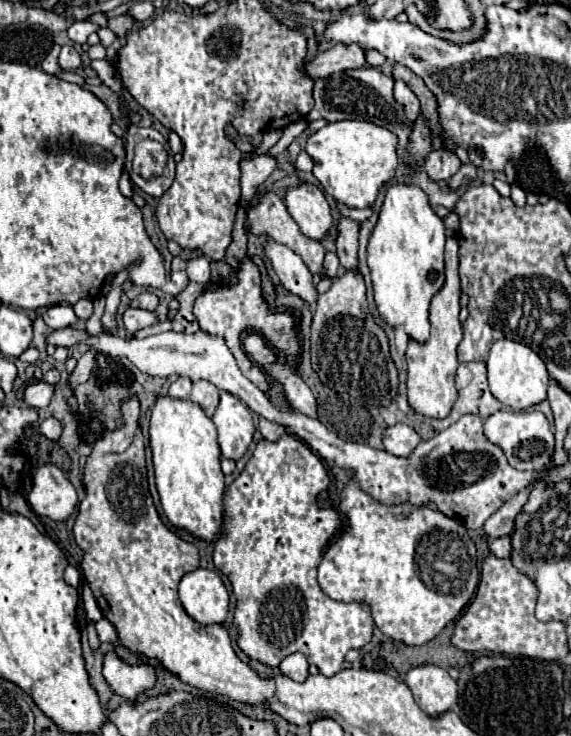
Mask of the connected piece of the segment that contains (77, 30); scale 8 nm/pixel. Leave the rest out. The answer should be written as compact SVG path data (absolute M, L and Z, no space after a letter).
M74 21L70 27L68 27L68 37L74 41L74 43L86 43L86 39L88 39L88 35L90 33L94 33L94 31L98 31L100 27L96 25L96 23L92 23L92 21Z

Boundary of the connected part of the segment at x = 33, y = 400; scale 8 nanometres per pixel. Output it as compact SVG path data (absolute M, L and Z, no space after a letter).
M30 383L24 391L24 401L28 407L34 407L34 409L42 409L50 403L52 395L54 395L54 389L56 385L50 385L50 383Z

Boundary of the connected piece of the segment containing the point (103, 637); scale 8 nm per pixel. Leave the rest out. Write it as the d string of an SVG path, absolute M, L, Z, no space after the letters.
M100 619L96 623L96 631L98 631L98 637L102 643L114 643L118 637L116 637L116 629L114 625L108 621L108 619Z

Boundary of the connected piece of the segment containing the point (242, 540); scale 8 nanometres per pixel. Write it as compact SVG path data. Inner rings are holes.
M284 433L274 443L260 439L246 467L226 491L226 537L218 539L214 545L214 565L228 575L236 595L234 627L238 629L238 647L250 659L264 665L278 667L286 655L298 651L306 655L308 663L316 665L322 675L336 675L342 671L344 655L350 649L362 649L372 637L374 621L370 607L362 601L334 601L324 595L316 581L322 551L344 525L342 515L336 509L320 509L316 505L316 495L326 489L328 483L330 477L320 457L298 437Z

